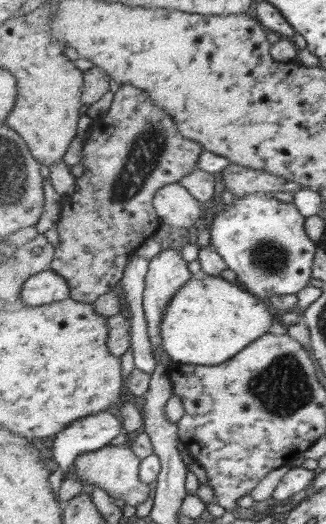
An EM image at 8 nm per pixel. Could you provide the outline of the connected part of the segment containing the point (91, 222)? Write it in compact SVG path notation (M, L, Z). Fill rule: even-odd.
M134 84L120 85L105 115L94 120L90 136L84 141L81 164L85 172L76 179L74 193L63 202L61 220L56 227L60 242L51 263L51 269L71 284L71 298L82 303L95 302L121 283L136 247L156 235L163 222L155 208L156 192L191 174L206 150L201 143L185 138L168 111L157 106L150 95Z

